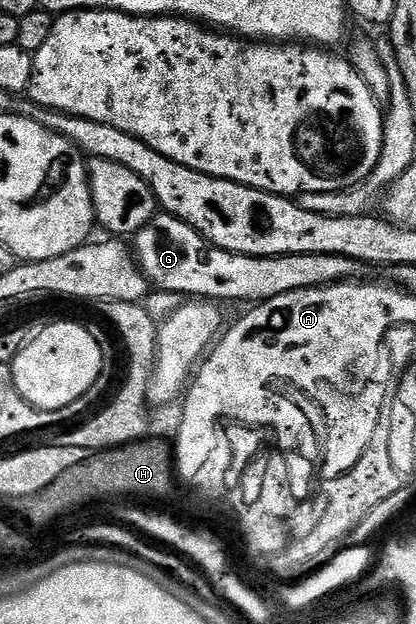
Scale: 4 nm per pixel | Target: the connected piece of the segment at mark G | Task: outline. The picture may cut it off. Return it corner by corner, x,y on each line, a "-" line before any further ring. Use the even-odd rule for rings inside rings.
167,213
157,214
155,219
151,219
149,223
142,228
142,230
134,237
134,250
137,254
137,259
140,262
140,267
144,270
144,276
149,281
149,284
157,292
167,293
175,295
177,297
199,297
204,301
221,301
220,299
237,299
240,303
248,303
244,305
255,305
257,303
263,303
266,299
273,299
278,297
282,293
290,293
291,291
297,291
298,289
310,289
311,287
329,287
332,283
342,283
345,281
356,281
361,278
360,275
363,271
366,271
365,264
360,263
356,259
350,257
342,257
341,255
275,255
274,257
262,257
259,259
257,255
239,255
238,253
230,253
229,251
223,251
214,246
213,243
206,242
197,231
190,225
186,225
181,219
174,218
173,215

